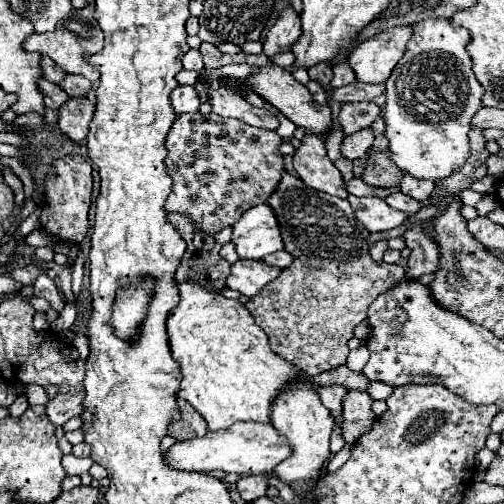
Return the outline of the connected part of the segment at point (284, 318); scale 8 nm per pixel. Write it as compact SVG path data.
M285 173L267 203L273 207L279 219L285 249L295 257L295 261L293 265L283 269L275 281L267 283L263 291L259 291L245 307L255 317L255 323L267 333L271 349L303 369L309 377L315 377L319 373L325 373L327 369L345 365L349 355L347 341L353 337L353 329L367 317L367 309L375 301L375 297L379 297L379 293L385 293L387 289L393 289L405 277L405 269L401 265L371 261L365 247L369 231L363 229L363 225L355 219L347 199L315 191L301 179Z

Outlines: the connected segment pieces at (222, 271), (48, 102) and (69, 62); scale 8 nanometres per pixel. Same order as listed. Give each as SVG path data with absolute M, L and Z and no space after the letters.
M169 213L169 223L181 233L181 237L185 239L187 243L187 251L183 253L181 257L181 263L177 267L177 273L175 273L175 281L177 283L185 283L185 281L191 281L191 283L197 283L201 285L203 289L207 291L215 291L219 293L221 289L225 289L225 279L229 277L229 263L221 257L221 245L215 241L213 235L207 235L207 233L201 233L199 229L195 229L195 225L191 225L187 221L187 217L183 217L183 213Z
M41 79L39 89L43 89L45 107L47 107L47 109L57 111L57 109L61 109L61 107L69 101L69 95L67 95L61 87L57 87L55 83L51 83L51 81L47 81L47 79Z
M87 5L79 11L71 11L53 33L33 33L31 37L27 37L25 41L25 51L37 51L41 55L51 57L63 71L73 73L73 75L81 75L85 79L89 79L91 83L95 83L99 79L99 71L95 67L91 67L85 61L85 53L99 53L103 49L103 33L99 29L99 23L93 17L93 5Z

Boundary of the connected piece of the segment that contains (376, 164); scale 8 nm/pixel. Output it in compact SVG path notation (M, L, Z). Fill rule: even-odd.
M369 149L363 179L375 187L397 187L401 183L401 169L385 153Z

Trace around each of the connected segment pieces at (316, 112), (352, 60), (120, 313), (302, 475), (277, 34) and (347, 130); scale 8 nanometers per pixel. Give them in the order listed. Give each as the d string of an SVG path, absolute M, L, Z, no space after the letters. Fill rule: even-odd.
M263 67L257 75L249 75L247 81L255 87L257 95L267 99L275 109L279 109L295 125L299 125L299 127L315 133L315 135L323 135L323 133L327 133L327 129L331 129L331 107L319 105L313 99L313 95L309 93L309 89L295 81L291 71L287 71L283 67Z
M391 27L369 41L355 47L347 59L361 83L385 83L393 67L405 53L405 45L411 37L411 27Z
M147 279L143 285L133 289L123 289L117 293L111 325L115 327L117 337L123 335L127 339L139 333L139 323L145 317L151 299L151 281Z
M301 379L299 383L295 383L289 389L285 389L273 401L271 423L279 431L279 435L283 435L289 441L289 447L293 449L291 457L281 461L275 467L275 475L287 485L293 485L295 481L303 481L303 483L313 481L315 485L311 485L309 491L303 491L303 495L297 495L297 499L315 503L315 489L317 489L319 479L323 477L321 469L323 469L325 461L331 457L329 437L331 437L333 427L335 427L335 419L327 413L327 409L323 409L323 403L319 401L317 389L307 379Z
M287 7L281 17L277 19L277 23L269 29L267 39L263 41L263 53L267 57L279 55L283 51L289 51L293 47L293 43L303 35L301 29L301 19L299 15L293 11L293 7Z
M345 103L339 113L339 123L345 135L357 133L359 129L371 127L371 123L379 117L381 109L375 103Z

